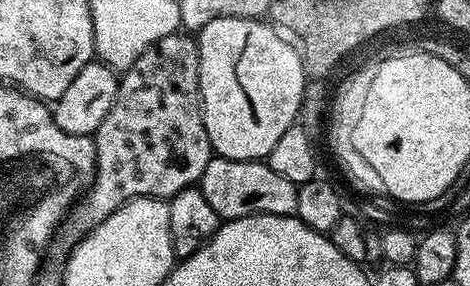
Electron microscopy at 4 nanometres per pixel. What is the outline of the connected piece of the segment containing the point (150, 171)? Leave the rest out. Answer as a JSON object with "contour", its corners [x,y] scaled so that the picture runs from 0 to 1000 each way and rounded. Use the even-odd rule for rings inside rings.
{"contour":[[[379,108],[343,133],[253,266],[249,343],[198,486],[202,626],[130,787],[130,825],[147,853],[194,801],[189,783],[168,783],[174,713],[209,748],[245,741],[266,706],[302,685],[374,685],[385,664],[421,647],[428,608],[436,608],[453,535],[432,423],[423,161],[413,122]]]}

